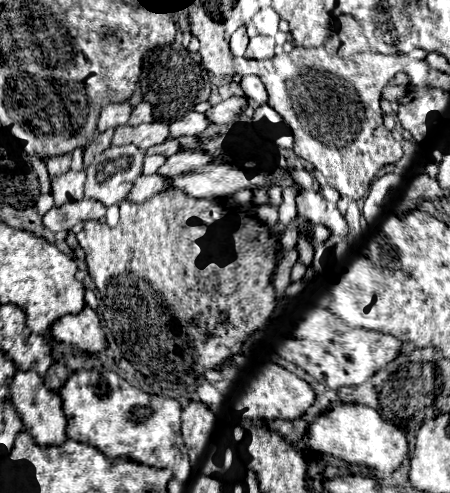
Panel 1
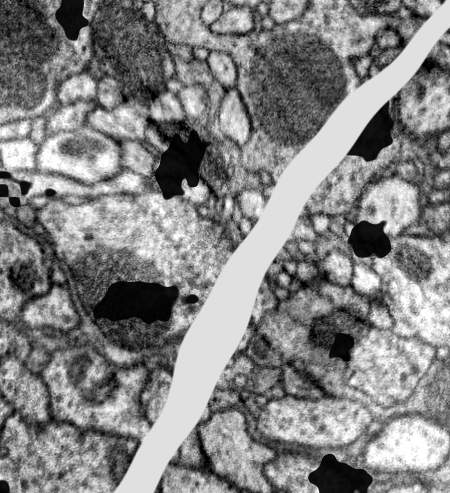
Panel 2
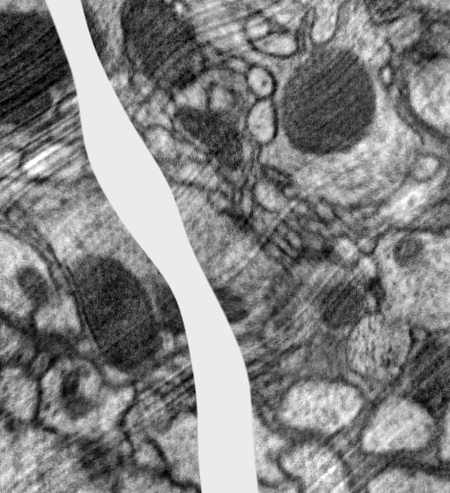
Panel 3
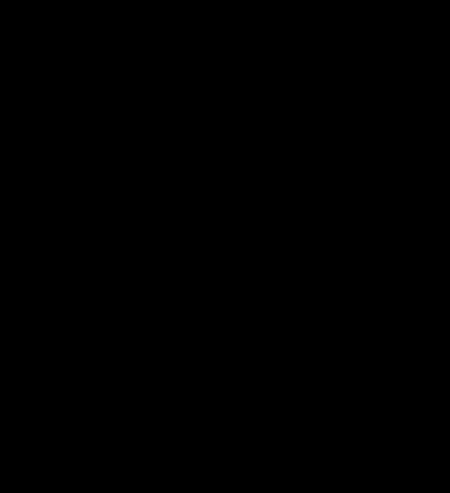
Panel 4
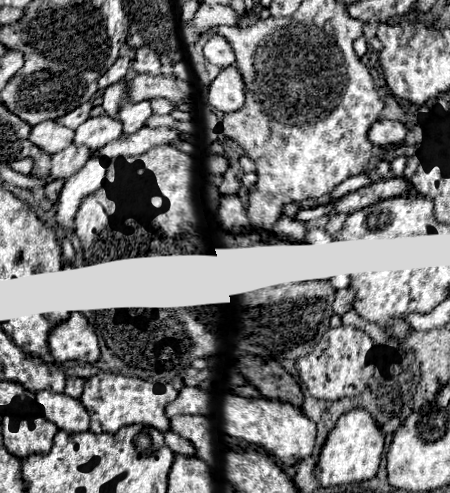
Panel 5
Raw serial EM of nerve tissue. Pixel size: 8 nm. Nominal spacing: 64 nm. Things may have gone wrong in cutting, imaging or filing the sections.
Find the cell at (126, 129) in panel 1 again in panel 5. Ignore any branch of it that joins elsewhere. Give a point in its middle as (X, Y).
(161, 107)

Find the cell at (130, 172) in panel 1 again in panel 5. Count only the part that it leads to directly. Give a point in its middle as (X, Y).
(98, 131)

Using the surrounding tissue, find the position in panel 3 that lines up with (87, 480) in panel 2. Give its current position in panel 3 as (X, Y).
(64, 491)

